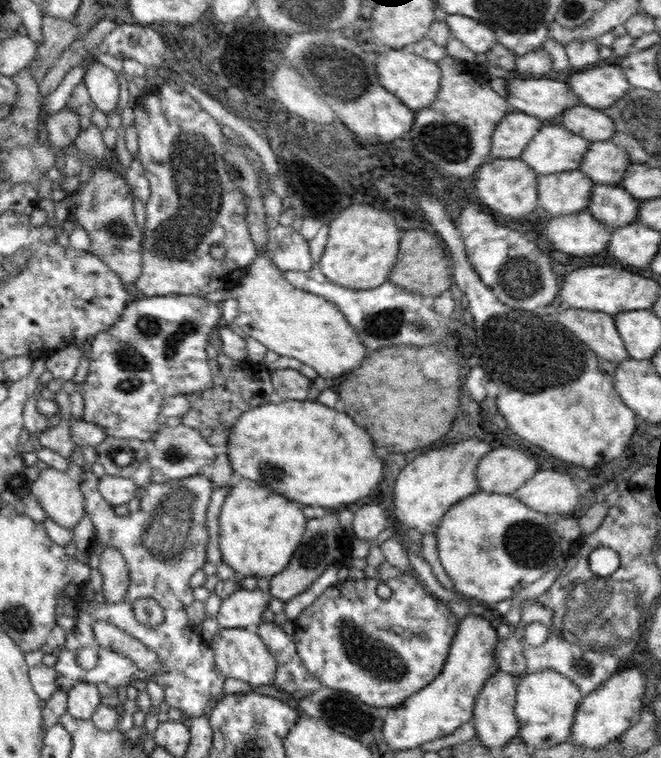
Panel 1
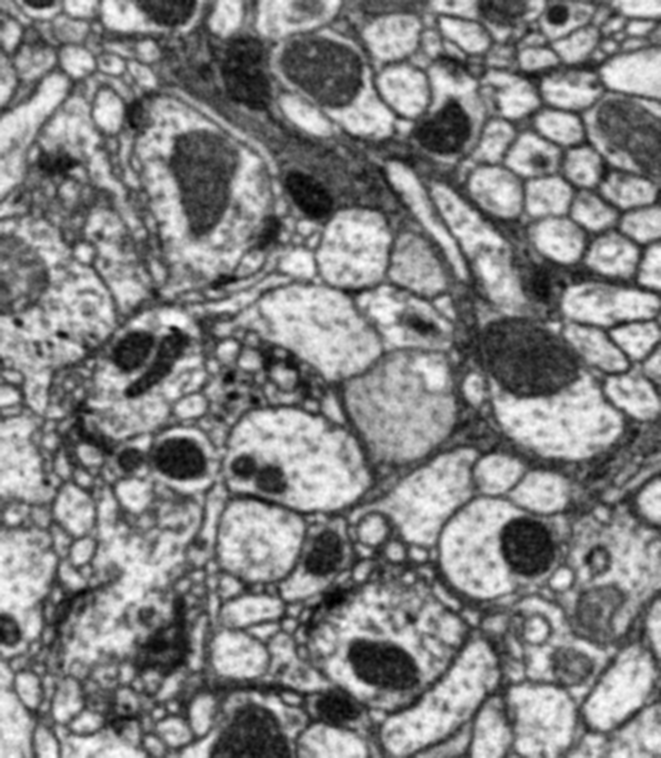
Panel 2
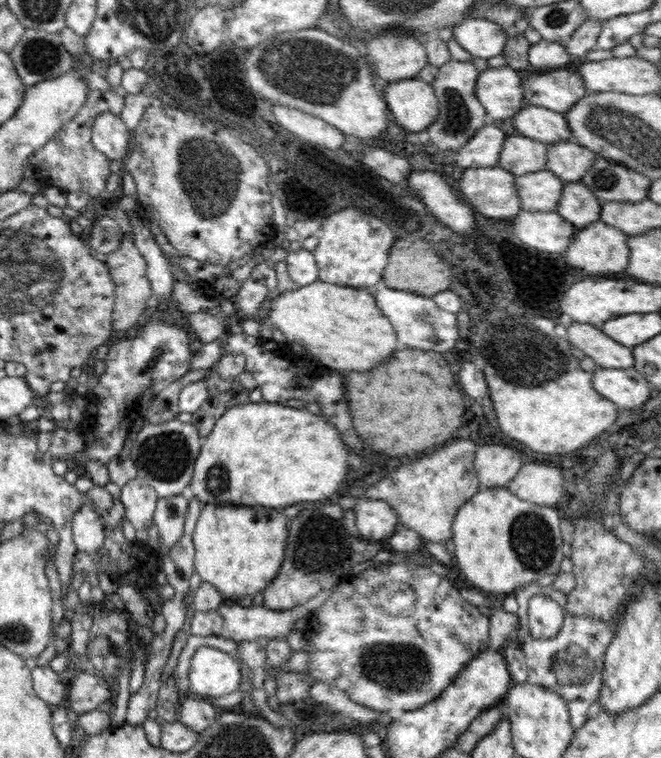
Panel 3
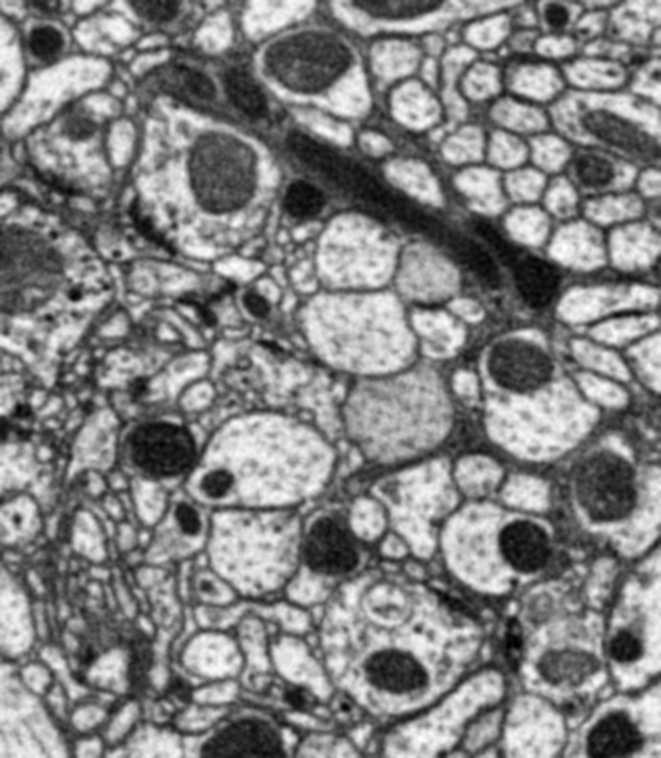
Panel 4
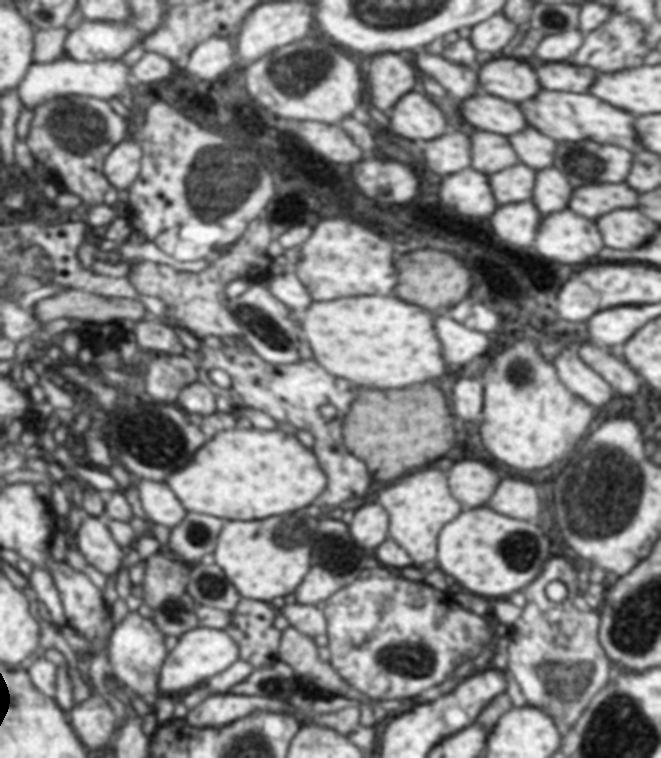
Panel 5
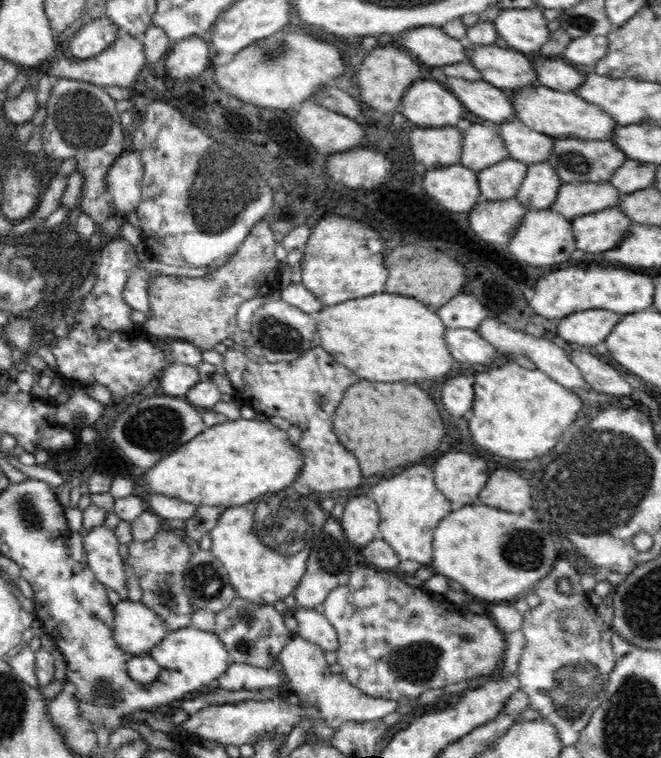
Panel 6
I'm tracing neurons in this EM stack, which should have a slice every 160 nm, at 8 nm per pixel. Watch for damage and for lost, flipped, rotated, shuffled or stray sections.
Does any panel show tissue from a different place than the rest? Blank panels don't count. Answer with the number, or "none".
none

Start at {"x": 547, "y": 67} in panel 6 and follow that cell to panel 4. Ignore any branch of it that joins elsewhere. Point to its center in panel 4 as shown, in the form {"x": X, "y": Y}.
{"x": 583, "y": 73}

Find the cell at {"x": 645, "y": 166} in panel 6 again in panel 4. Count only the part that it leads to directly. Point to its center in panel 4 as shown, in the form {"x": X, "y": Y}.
{"x": 654, "y": 183}

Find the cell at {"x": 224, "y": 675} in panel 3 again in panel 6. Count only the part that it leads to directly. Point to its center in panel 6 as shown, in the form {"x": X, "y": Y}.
{"x": 26, "y": 523}

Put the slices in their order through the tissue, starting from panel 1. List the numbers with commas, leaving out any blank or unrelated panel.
1, 2, 3, 4, 5, 6

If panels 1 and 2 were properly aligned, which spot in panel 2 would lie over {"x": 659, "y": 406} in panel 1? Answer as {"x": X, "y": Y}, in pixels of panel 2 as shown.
{"x": 658, "y": 409}

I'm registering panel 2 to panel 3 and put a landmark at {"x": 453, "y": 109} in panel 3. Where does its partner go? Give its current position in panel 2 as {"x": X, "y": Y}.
{"x": 448, "y": 105}

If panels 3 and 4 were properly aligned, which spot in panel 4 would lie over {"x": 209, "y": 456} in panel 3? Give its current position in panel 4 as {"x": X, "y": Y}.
{"x": 221, "y": 457}

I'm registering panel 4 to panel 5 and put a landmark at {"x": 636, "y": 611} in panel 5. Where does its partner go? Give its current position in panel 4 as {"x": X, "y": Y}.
{"x": 638, "y": 607}

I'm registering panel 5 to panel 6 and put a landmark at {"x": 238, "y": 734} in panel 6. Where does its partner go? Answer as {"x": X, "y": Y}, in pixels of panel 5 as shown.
{"x": 239, "y": 725}

